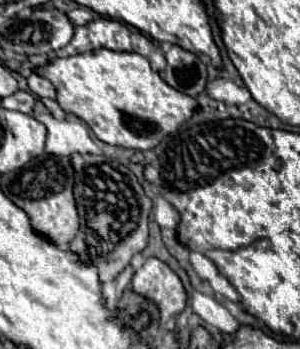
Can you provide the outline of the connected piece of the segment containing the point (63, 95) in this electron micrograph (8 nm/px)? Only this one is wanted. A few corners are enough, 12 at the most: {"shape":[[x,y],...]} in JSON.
{"shape":[[139,53],[39,75],[99,141],[147,151],[199,109]]}

